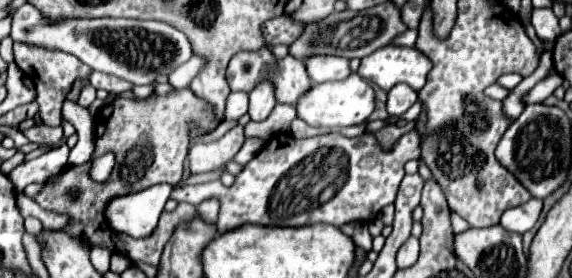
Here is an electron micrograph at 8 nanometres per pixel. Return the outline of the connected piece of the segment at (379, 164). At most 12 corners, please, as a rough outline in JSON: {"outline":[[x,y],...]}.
{"outline":[[412,130],[276,134],[216,198],[216,232],[244,224],[344,226],[394,204]]}

